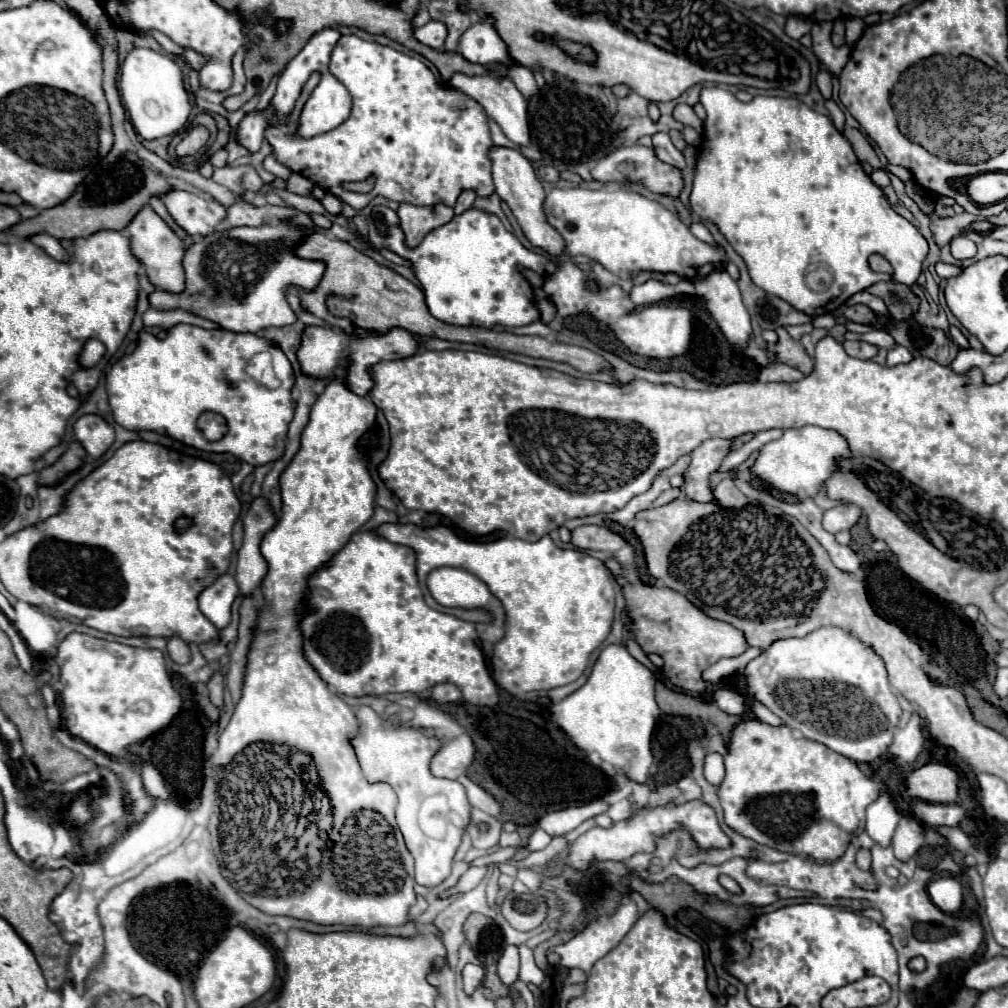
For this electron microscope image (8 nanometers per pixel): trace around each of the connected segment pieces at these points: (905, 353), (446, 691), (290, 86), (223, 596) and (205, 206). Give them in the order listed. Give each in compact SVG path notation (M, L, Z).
M897 346L893 350L889 350L889 356L887 356L887 366L899 366L899 364L907 364L911 362L913 356L909 354L909 350L905 350L903 346Z
M437 684L437 686L433 686L433 700L439 702L439 704L459 702L461 700L461 692L453 684Z
M329 26L317 34L313 34L305 48L289 60L285 70L281 72L277 92L271 102L271 110L279 116L279 122L285 120L285 116L293 110L295 100L301 94L303 84L311 76L311 72L325 72L329 66L329 54L335 46L335 42L341 38L341 32L337 26Z
M223 574L215 584L205 588L199 596L201 612L217 626L225 628L231 622L231 604L237 598L239 588L233 576Z
M173 188L161 198L175 222L185 228L187 234L211 234L215 226L225 218L227 210L217 200L207 200L197 192Z

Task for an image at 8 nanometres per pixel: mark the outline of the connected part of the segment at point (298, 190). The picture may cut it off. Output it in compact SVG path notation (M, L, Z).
M291 174L289 176L289 192L295 192L295 194L309 194L311 192L311 188L313 188L315 184L309 180L309 178L305 178L305 176L301 176L301 174Z

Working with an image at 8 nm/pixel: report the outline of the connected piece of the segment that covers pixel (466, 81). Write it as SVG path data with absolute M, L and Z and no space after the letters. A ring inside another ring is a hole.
M453 74L449 84L453 84L453 88L457 88L457 90L465 92L467 96L471 96L473 100L477 100L485 108L485 114L501 126L501 130L513 144L527 146L531 142L527 104L525 104L525 98L515 88L515 84L511 82L511 78L507 78L503 74L497 74L497 76L495 74L487 74L487 76Z

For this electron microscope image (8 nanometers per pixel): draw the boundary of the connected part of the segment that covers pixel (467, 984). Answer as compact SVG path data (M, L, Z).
M465 964L463 968L463 990L465 994L473 994L473 990L483 982L485 968L481 964Z

